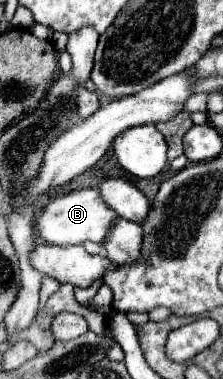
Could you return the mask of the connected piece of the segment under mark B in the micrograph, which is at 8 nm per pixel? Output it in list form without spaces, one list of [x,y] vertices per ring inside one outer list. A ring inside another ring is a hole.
[[[86,188],[86,190],[74,190],[70,194],[60,194],[52,198],[42,210],[42,214],[36,218],[36,230],[40,238],[48,244],[68,246],[68,244],[84,244],[88,240],[96,244],[104,244],[110,226],[116,220],[118,220],[116,212],[112,212],[112,208],[108,208],[100,200],[100,194],[94,188]]]

